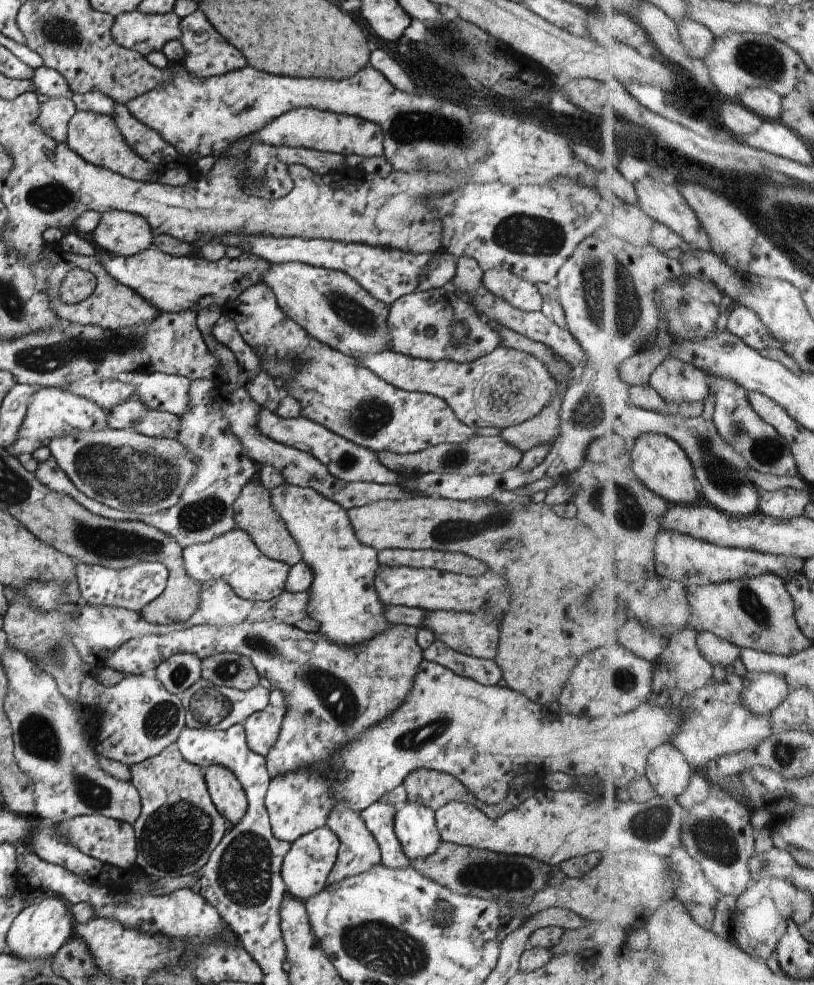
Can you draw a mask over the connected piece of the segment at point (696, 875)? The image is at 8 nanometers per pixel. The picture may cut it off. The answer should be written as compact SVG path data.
M684 843L669 857L674 860L674 870L682 873L684 882L677 898L686 903L703 927L713 930L721 901L718 898L718 887L705 874L701 862L689 853Z

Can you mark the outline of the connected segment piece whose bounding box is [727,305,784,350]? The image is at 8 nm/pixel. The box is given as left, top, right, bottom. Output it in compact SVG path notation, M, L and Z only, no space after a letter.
M739 305L730 315L727 329L741 336L750 346L762 350L763 348L784 349L771 332L759 312L744 305Z

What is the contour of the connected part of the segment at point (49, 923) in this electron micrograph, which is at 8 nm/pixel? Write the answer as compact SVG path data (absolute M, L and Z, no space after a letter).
M50 895L32 903L14 919L7 934L7 952L27 961L54 957L58 949L74 936L74 918L70 905L58 895Z

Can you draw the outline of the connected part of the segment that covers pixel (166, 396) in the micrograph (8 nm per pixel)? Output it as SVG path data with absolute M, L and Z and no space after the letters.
M121 372L118 376L122 382L132 383L136 399L141 402L188 402L189 378L180 375L167 375L153 372Z

